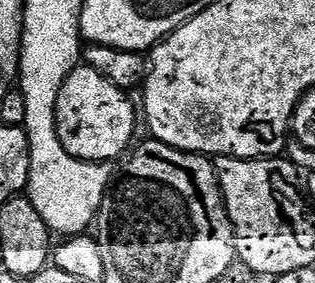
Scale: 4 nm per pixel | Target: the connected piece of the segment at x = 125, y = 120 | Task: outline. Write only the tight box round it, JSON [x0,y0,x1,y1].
[56,66,138,162]

